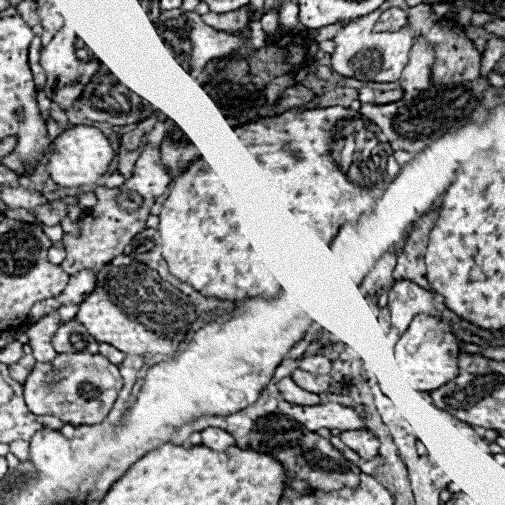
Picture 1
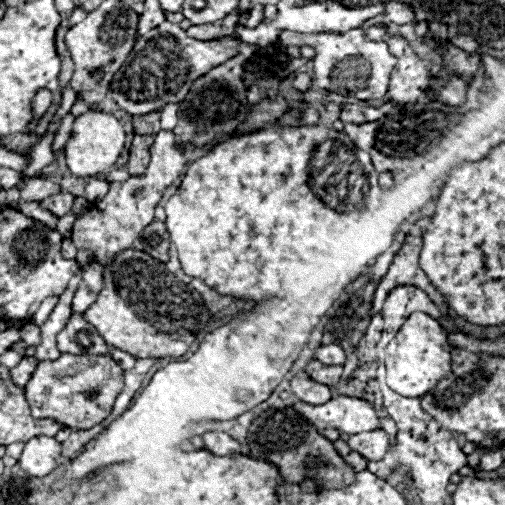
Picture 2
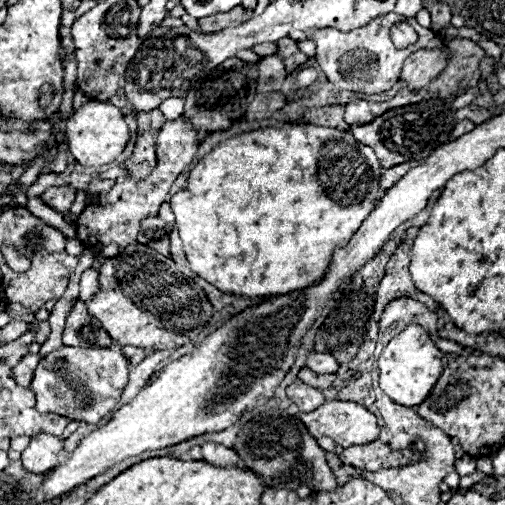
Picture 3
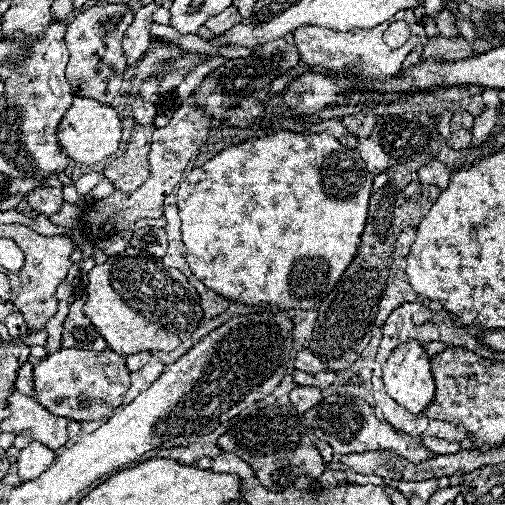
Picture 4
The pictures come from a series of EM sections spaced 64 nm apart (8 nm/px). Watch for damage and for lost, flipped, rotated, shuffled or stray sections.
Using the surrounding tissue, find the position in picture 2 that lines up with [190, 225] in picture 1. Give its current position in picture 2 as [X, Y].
[200, 217]

